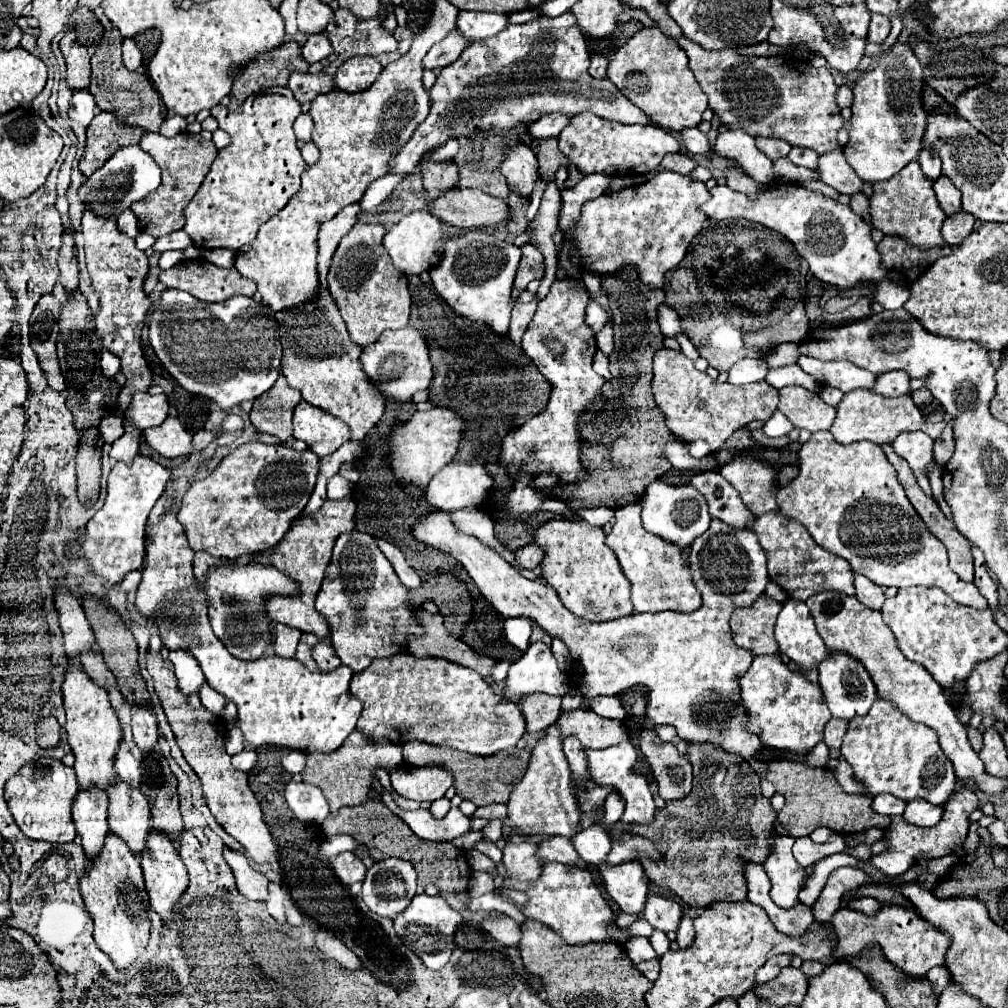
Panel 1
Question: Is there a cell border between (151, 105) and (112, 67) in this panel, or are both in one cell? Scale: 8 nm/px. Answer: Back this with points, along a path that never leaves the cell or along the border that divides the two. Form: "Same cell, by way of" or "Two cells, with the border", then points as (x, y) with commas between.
Same cell, by way of (146, 89), (117, 75)

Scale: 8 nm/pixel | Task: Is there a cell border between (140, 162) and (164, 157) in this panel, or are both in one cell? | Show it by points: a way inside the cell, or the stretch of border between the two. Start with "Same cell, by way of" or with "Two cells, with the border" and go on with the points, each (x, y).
Two cells, with the border (135, 202), (140, 201), (149, 193), (155, 191), (155, 189), (158, 189), (162, 181), (159, 166), (155, 163), (153, 157), (139, 146)

